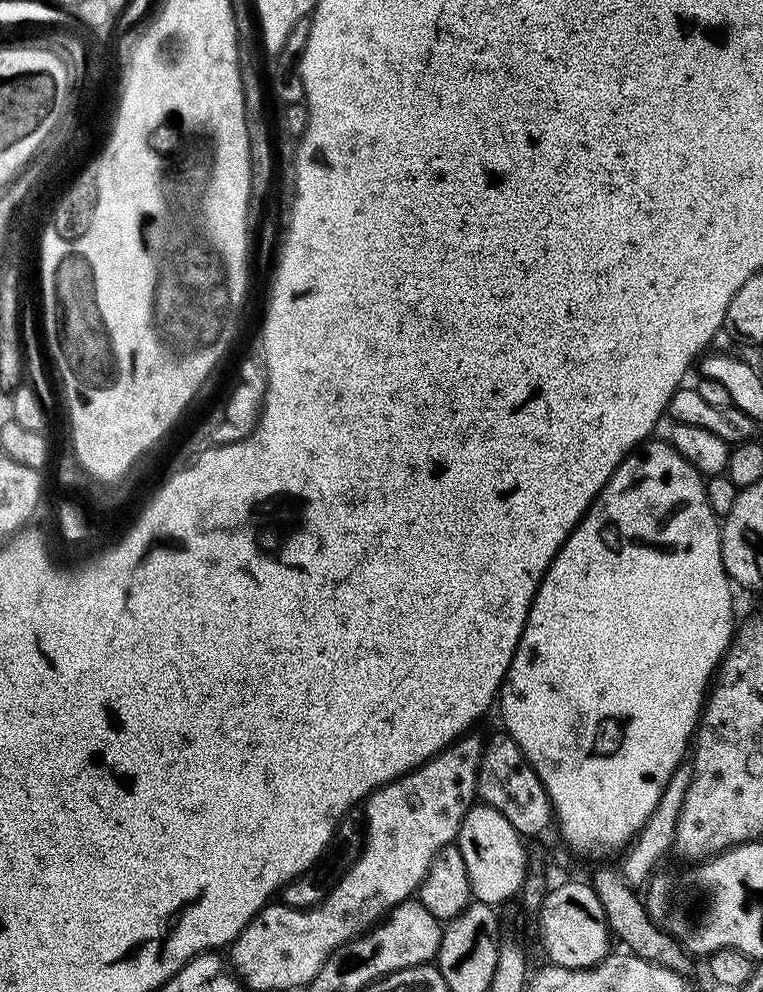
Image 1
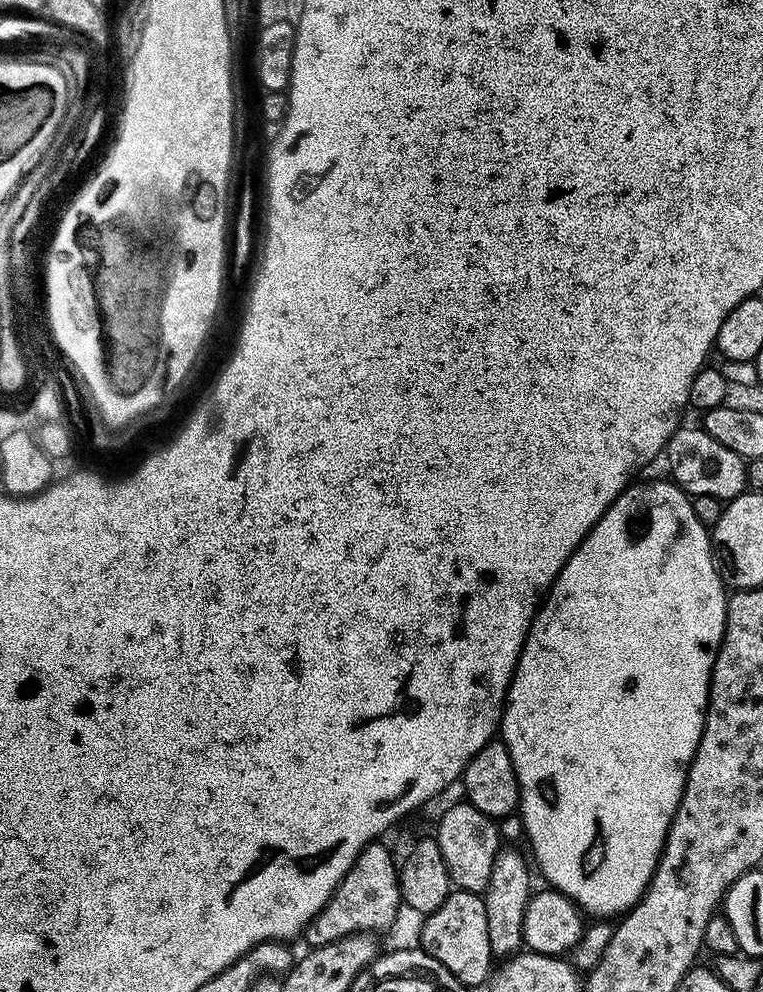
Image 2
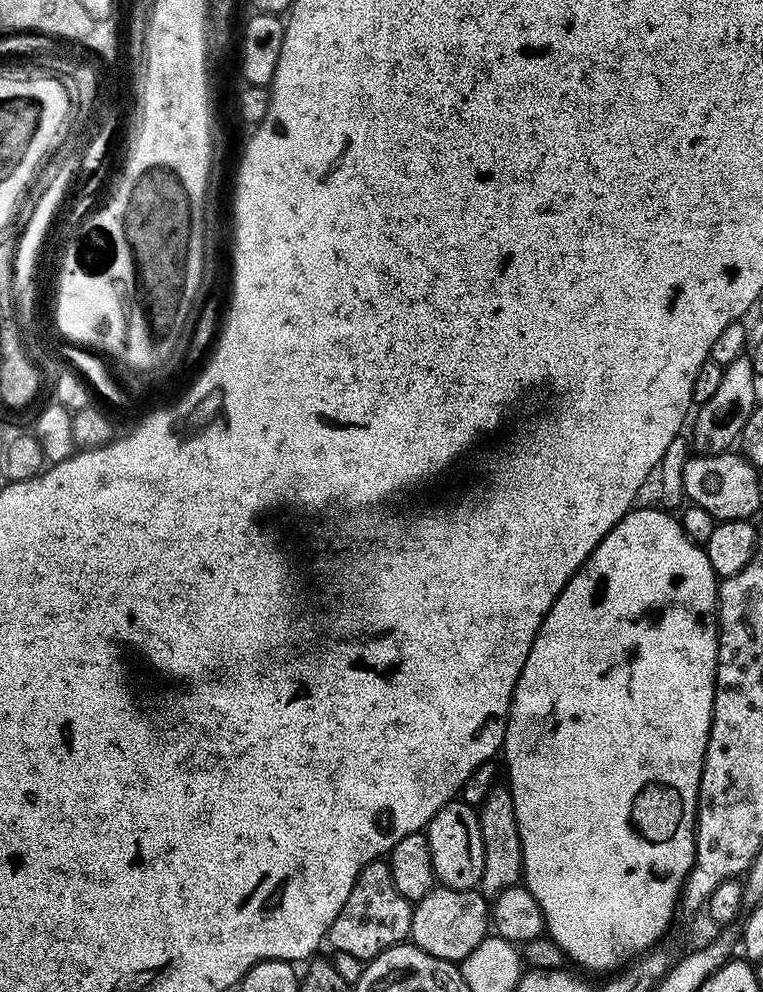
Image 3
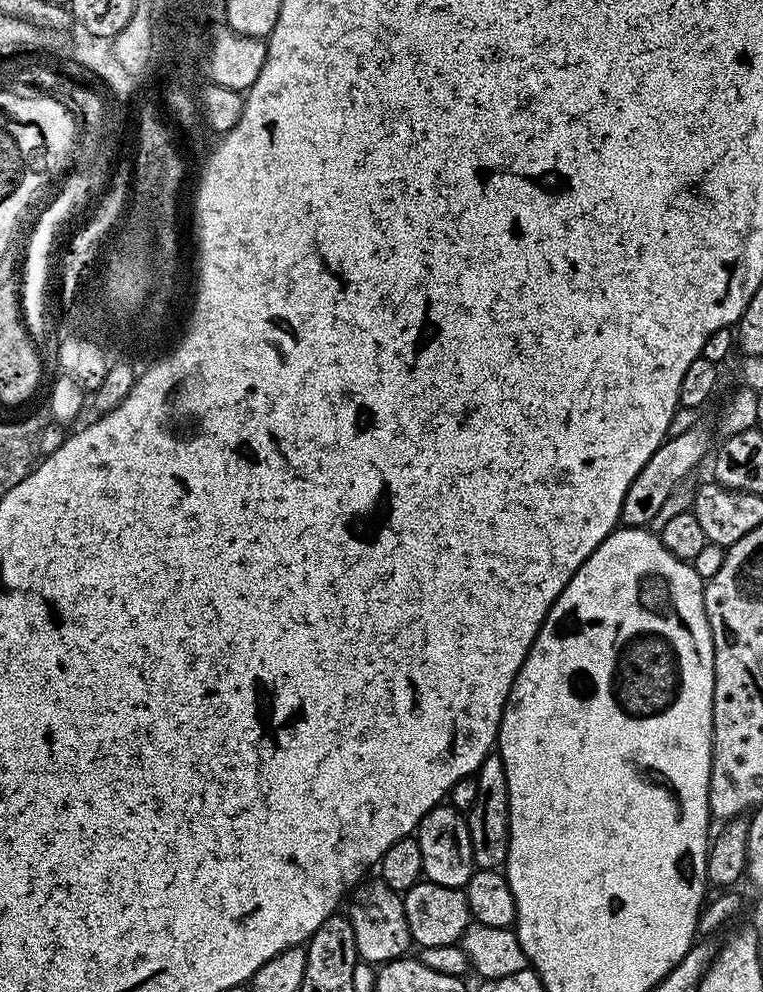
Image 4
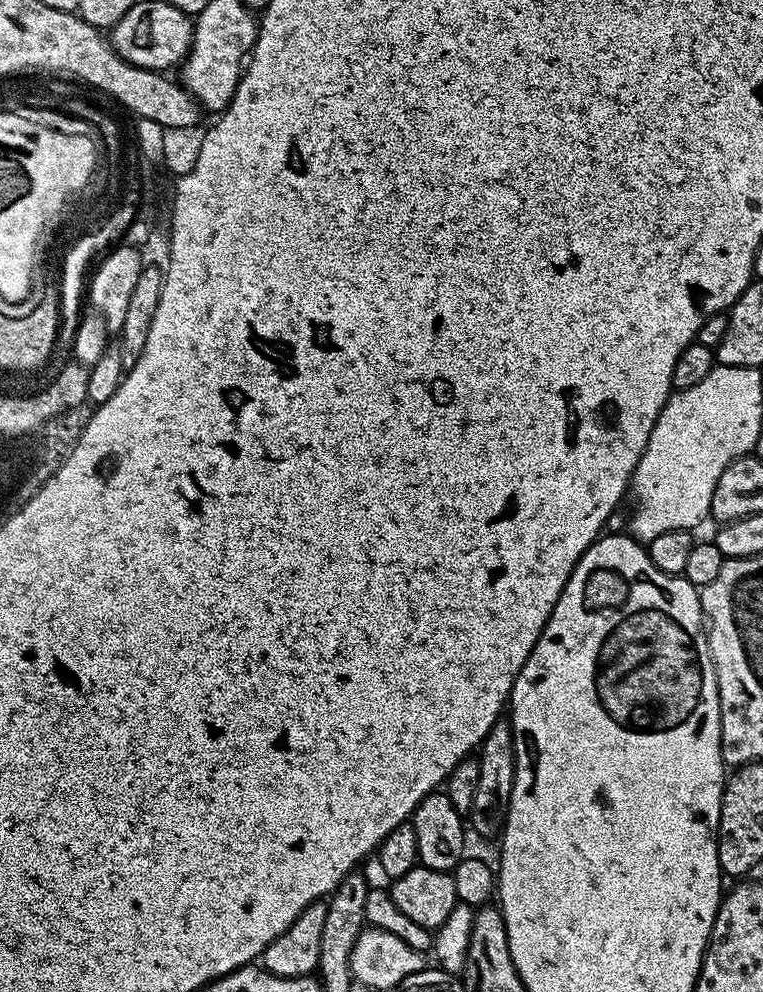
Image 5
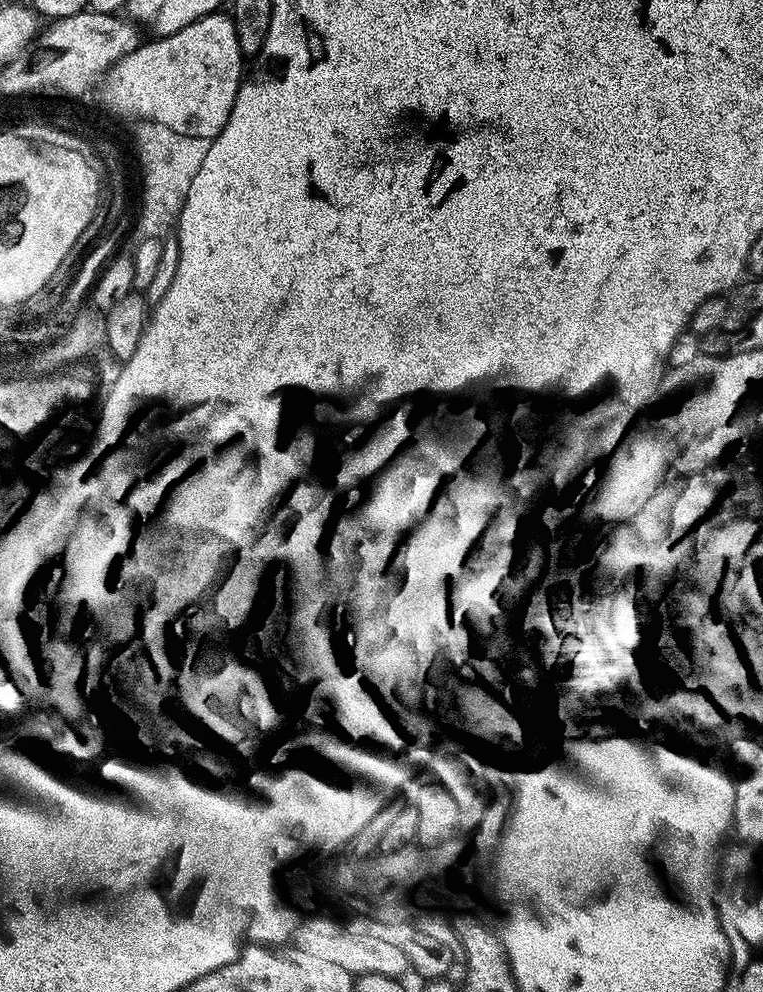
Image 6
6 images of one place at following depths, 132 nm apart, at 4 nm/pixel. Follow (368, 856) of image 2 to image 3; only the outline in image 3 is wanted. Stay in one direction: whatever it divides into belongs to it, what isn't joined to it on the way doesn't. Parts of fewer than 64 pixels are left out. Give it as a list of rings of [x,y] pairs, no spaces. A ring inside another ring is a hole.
[[[378,859],[367,864],[358,874],[354,886],[350,890],[350,898],[346,898],[346,906],[334,918],[326,940],[340,952],[353,956],[359,962],[373,960],[382,950],[393,948],[395,944],[403,944],[409,939],[412,930],[412,900],[402,898],[398,894],[398,886],[394,886],[387,863]]]

